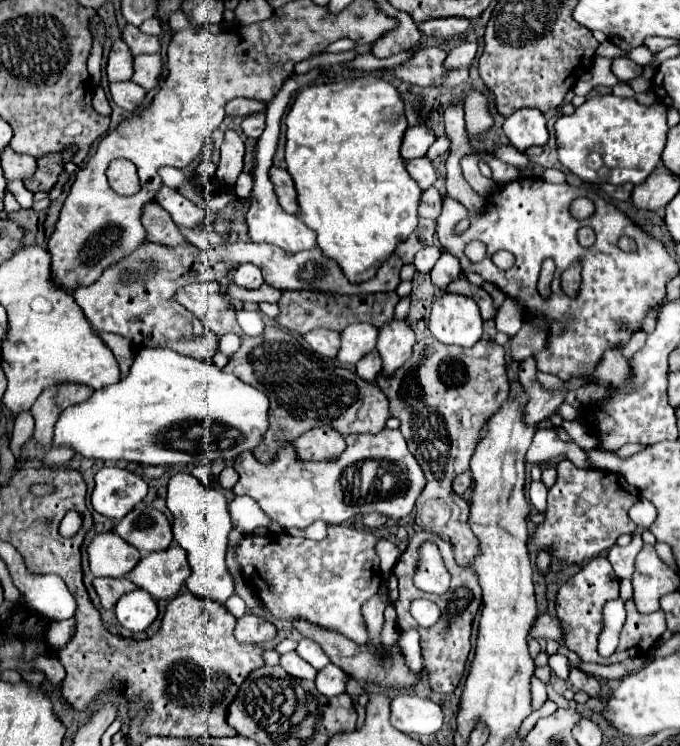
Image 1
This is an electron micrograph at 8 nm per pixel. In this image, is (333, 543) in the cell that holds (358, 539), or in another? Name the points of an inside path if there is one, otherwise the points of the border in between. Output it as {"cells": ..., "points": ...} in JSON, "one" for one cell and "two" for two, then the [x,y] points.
{"cells":"one","points":[[346,542]]}

